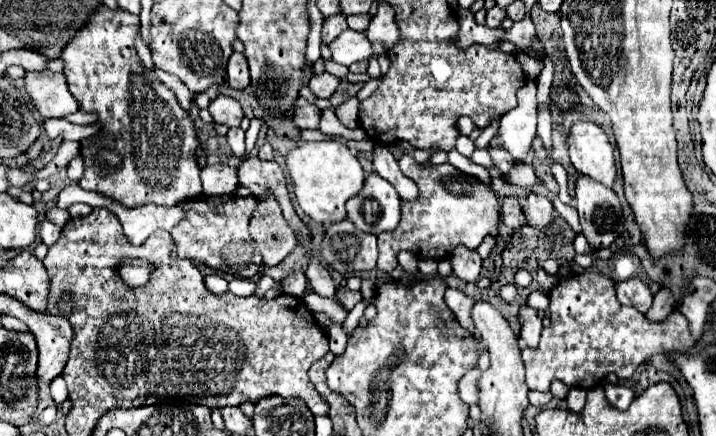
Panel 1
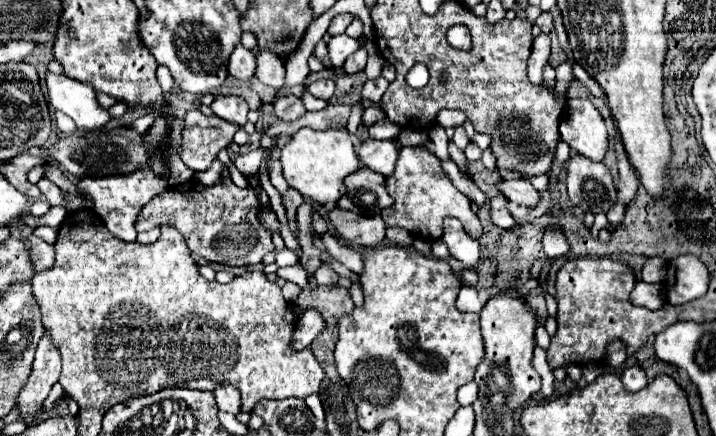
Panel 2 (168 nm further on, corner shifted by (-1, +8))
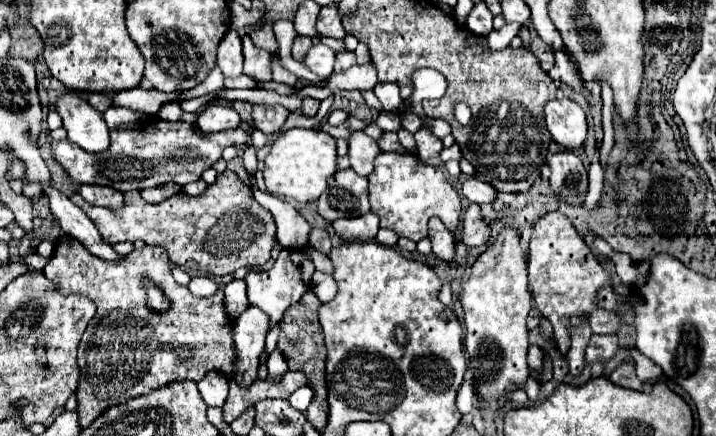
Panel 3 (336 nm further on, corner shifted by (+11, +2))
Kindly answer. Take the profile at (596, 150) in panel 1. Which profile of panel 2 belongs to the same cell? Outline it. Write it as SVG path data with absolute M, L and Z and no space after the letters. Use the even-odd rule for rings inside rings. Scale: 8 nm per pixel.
M568 100L560 114L560 136L580 156L602 162L608 150L608 130L590 100Z

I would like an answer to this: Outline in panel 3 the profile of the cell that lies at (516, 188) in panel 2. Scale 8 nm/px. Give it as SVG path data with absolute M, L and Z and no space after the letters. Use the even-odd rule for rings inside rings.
M470 176L464 180L462 194L474 204L488 204L496 198L496 190L492 186L488 186L488 182L484 182L478 176Z

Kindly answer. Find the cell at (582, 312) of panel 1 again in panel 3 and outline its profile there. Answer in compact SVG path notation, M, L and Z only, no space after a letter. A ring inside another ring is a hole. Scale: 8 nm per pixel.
M548 212L540 216L532 226L530 254L528 254L528 276L534 302L544 318L554 326L554 336L562 354L570 350L568 322L576 314L588 314L588 322L594 334L616 334L620 326L620 316L616 312L606 312L596 306L596 292L600 286L610 282L610 274L596 260L592 250L576 232L568 216L560 212Z

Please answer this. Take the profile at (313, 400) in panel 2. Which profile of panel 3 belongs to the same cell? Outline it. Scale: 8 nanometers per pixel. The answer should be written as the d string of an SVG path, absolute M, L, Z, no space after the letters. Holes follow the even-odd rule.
M302 386L300 390L296 390L296 392L294 392L294 394L288 398L288 402L292 404L292 408L296 408L296 410L304 412L304 410L308 408L308 404L310 404L312 396L314 396L312 388L310 388L310 386Z

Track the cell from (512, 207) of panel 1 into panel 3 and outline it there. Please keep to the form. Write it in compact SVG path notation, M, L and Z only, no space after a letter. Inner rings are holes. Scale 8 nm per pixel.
M472 204L462 222L462 232L460 232L460 242L466 246L482 246L490 238L490 228L482 220L482 210L478 204Z

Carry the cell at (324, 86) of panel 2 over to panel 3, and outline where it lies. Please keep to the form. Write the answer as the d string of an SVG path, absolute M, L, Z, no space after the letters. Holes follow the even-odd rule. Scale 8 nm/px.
M306 96L306 98L302 100L302 108L300 108L300 114L304 114L304 116L312 118L312 116L316 116L318 108L320 108L320 100L316 100L316 98L308 98L308 96Z

